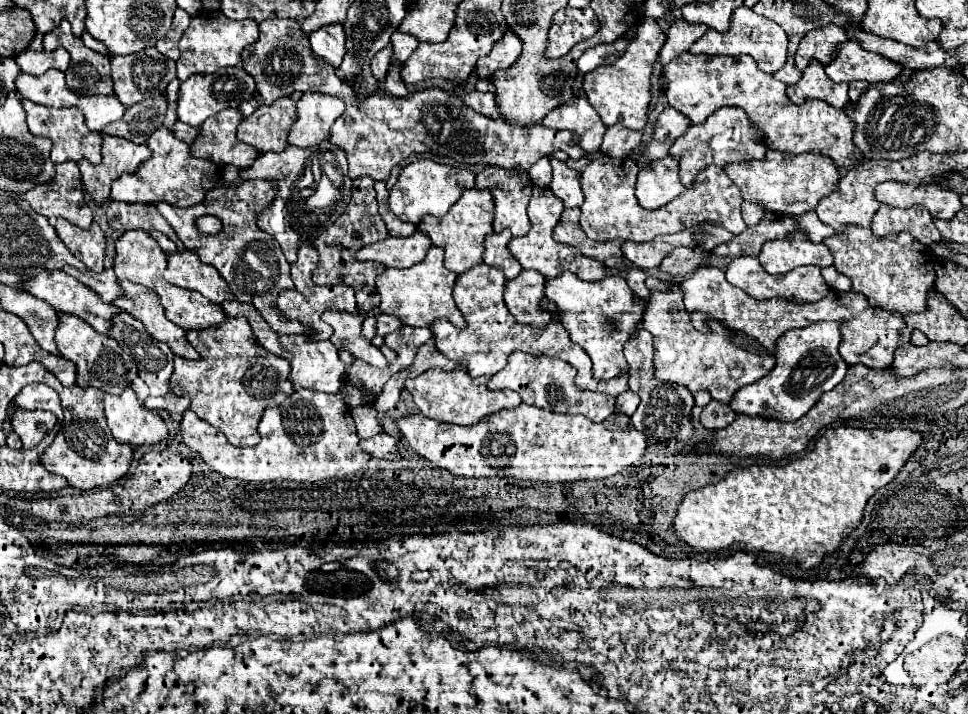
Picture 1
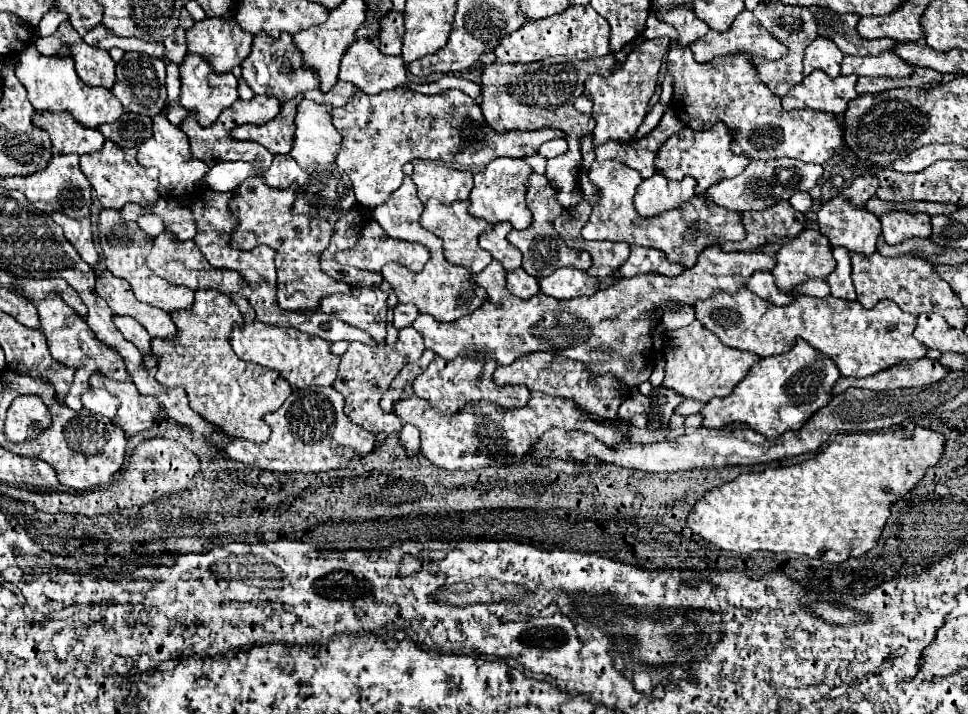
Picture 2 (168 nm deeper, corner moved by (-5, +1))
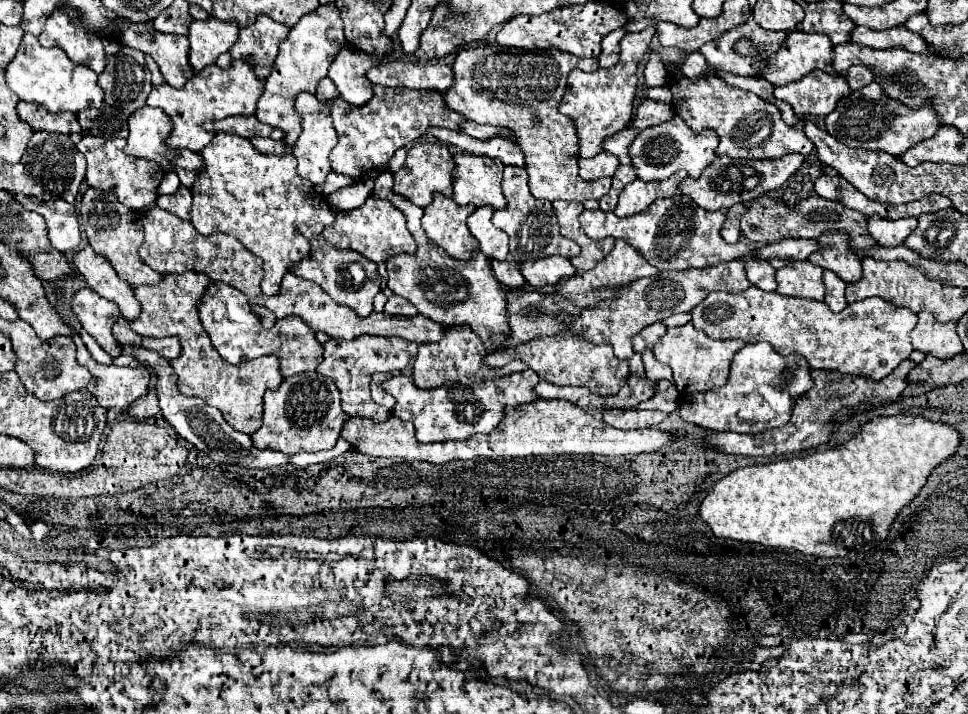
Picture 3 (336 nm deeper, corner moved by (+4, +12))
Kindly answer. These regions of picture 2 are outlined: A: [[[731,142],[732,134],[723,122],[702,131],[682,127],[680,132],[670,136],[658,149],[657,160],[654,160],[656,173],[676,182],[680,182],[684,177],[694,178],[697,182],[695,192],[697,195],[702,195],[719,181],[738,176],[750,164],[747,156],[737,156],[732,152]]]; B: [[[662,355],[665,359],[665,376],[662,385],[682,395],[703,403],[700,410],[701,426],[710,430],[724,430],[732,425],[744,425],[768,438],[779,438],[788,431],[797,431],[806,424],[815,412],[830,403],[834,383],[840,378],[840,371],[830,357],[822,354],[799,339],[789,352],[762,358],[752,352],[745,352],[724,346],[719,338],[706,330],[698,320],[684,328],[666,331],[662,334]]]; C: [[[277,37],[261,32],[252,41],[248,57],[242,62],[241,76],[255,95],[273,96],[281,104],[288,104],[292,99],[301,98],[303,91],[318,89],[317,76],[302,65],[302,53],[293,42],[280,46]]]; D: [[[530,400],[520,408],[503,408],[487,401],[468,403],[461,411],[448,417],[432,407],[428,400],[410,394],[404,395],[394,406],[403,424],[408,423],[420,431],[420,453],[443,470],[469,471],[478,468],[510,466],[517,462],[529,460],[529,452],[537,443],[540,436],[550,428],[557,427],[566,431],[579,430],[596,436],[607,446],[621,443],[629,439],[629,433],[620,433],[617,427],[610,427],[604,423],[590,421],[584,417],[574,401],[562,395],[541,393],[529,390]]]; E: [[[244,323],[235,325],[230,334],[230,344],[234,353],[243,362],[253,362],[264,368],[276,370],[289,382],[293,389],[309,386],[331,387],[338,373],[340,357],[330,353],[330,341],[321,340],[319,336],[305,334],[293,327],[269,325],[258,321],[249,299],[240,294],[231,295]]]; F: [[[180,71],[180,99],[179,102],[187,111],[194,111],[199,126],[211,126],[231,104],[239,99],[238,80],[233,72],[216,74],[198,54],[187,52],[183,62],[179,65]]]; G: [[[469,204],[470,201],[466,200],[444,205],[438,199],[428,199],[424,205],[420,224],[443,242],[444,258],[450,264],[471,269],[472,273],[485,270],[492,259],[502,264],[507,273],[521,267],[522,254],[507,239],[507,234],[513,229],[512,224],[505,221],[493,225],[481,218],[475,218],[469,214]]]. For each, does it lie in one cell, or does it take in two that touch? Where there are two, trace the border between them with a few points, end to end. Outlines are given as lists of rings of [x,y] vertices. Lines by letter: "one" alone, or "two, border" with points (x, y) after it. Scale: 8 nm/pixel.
A: one
B: two, border (760, 360), (743, 376), (728, 395), (713, 398), (703, 403)
C: one
D: one
E: one
F: one
G: two, border (493, 225), (478, 237), (478, 243), (492, 258)

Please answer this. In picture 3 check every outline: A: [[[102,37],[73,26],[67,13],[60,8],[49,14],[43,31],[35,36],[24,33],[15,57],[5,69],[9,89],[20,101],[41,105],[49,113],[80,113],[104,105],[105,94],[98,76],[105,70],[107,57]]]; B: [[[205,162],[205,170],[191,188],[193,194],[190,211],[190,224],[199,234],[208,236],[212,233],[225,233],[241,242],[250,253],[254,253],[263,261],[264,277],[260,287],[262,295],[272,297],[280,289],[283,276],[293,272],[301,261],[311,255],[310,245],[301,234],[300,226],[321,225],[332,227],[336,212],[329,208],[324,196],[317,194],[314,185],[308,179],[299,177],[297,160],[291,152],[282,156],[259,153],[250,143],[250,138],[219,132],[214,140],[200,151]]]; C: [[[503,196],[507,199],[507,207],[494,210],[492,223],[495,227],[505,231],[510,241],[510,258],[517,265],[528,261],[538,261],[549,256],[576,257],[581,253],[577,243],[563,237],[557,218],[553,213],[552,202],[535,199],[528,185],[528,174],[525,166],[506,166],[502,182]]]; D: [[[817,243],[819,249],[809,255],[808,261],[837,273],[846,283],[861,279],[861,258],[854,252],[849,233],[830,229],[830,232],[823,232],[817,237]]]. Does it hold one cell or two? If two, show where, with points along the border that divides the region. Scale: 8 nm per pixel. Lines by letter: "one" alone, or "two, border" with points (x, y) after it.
A: two, border (37, 36), (36, 38), (44, 46), (58, 46), (71, 60), (88, 66), (97, 76)
B: one
C: one
D: one

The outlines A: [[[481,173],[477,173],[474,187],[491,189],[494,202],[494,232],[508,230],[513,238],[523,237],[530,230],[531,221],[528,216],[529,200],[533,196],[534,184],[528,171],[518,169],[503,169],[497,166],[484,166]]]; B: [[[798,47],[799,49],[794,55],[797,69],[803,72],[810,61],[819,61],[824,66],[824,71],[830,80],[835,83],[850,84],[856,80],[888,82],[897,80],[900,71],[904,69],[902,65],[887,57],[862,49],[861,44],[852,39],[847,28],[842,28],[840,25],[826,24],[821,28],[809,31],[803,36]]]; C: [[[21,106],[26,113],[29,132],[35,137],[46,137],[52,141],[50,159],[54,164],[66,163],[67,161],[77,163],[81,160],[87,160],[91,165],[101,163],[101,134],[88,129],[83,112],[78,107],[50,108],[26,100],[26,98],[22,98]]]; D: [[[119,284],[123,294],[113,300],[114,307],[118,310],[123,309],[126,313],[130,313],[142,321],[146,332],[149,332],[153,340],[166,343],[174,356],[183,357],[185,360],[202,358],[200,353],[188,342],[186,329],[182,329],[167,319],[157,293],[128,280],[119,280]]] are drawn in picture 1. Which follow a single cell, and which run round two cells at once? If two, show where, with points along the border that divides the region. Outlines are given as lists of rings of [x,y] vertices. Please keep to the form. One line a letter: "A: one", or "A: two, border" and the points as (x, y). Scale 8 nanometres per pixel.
A: one
B: two, border (850, 37), (835, 48), (835, 54), (827, 64), (823, 65)
C: one
D: one

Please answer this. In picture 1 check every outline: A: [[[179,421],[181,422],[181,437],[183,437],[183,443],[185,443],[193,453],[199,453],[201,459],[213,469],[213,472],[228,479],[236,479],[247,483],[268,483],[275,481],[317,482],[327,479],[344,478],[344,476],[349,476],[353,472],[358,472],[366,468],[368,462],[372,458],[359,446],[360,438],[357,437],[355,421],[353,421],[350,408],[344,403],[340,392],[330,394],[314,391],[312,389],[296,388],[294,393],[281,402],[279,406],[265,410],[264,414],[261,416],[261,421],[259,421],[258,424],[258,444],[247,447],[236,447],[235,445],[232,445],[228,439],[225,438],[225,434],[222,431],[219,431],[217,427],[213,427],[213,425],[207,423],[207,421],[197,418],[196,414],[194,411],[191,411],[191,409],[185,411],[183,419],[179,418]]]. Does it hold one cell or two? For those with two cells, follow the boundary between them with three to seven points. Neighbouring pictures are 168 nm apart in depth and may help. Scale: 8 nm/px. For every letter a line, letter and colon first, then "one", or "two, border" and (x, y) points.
A: one

